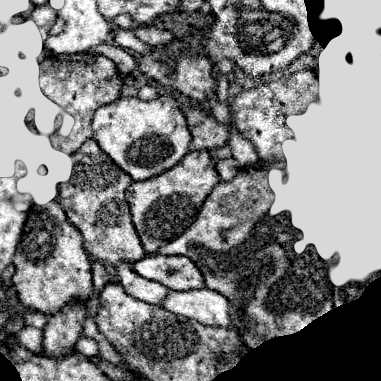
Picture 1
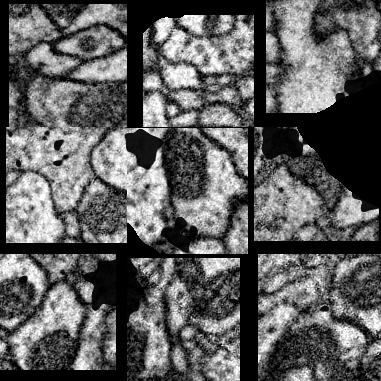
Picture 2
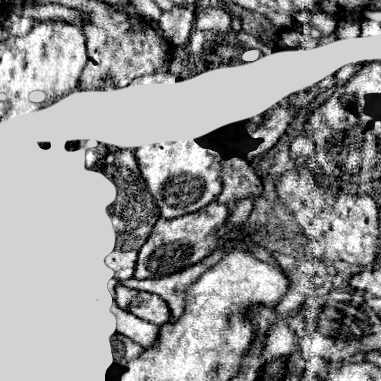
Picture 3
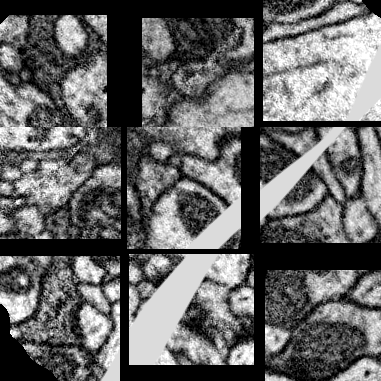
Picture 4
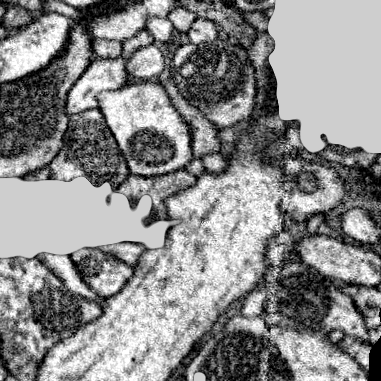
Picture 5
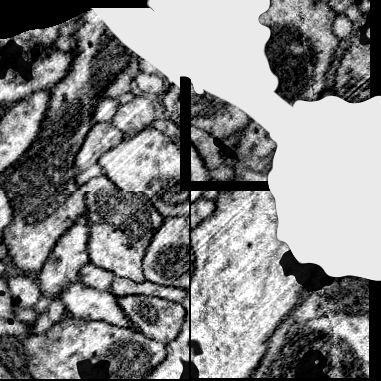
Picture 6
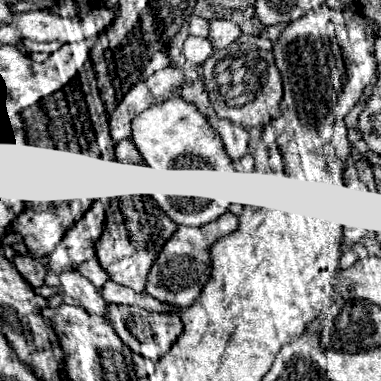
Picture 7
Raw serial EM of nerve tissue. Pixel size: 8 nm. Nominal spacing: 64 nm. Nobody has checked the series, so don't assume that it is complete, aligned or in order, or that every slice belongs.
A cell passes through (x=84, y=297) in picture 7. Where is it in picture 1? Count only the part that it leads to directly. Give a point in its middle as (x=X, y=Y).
(x=208, y=307)

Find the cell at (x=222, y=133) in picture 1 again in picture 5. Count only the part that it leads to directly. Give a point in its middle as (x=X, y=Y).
(x=205, y=138)

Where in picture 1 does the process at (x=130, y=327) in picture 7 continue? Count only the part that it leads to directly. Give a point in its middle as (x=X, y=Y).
(x=178, y=272)

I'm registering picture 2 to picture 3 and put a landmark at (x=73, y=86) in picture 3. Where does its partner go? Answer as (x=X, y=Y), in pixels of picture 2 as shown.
(x=52, y=210)

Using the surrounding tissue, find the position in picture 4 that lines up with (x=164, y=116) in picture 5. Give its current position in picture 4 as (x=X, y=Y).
(x=170, y=233)

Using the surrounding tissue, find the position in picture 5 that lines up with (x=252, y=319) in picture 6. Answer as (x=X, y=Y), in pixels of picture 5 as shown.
(x=212, y=289)

